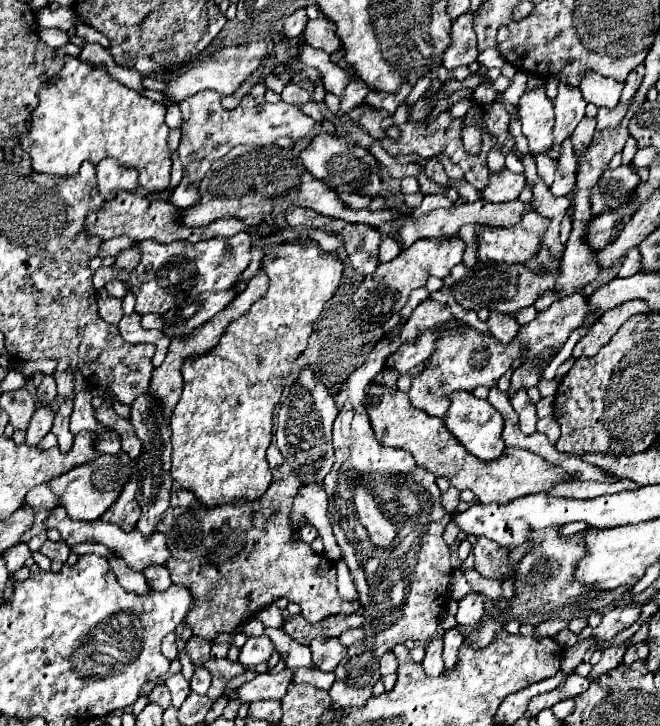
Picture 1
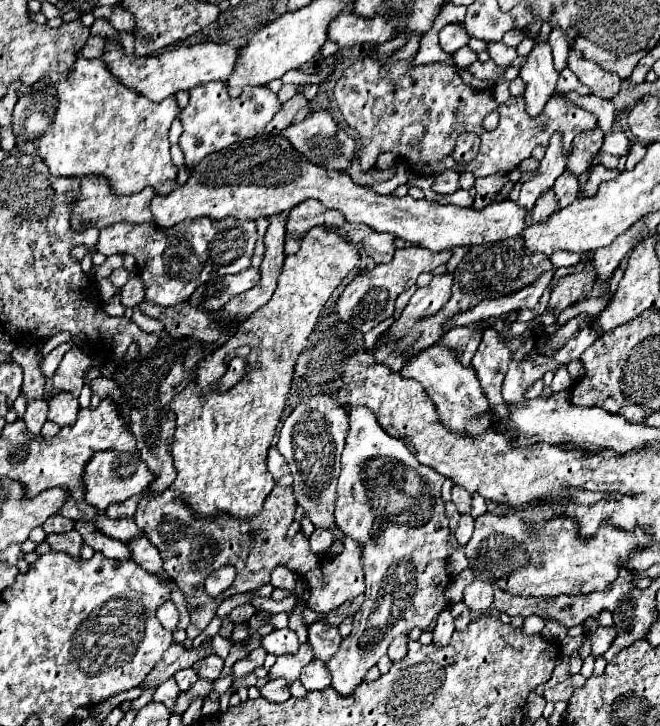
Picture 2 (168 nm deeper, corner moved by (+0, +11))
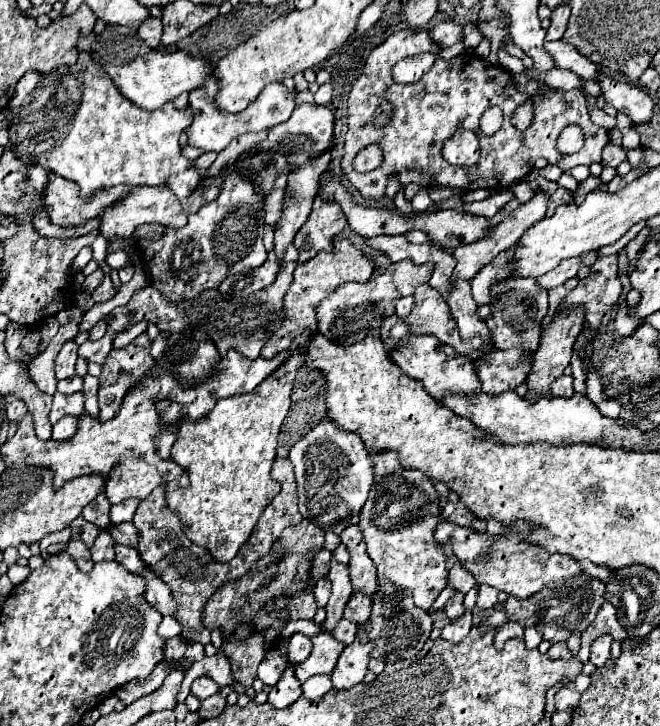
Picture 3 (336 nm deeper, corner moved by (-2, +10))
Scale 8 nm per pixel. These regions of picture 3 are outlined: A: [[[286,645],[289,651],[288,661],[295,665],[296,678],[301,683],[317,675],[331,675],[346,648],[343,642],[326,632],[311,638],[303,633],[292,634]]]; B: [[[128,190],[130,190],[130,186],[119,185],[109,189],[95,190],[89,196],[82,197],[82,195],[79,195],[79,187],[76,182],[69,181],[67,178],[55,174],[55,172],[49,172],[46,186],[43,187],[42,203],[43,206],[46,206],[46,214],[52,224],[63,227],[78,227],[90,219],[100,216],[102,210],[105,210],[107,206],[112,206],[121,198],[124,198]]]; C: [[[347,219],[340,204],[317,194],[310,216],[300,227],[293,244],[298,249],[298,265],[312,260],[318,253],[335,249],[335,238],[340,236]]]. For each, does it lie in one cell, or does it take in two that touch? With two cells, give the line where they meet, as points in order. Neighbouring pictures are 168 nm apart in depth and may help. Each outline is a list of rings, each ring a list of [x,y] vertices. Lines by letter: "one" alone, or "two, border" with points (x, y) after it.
A: two, border (311, 638), (312, 648), (309, 655), (306, 659), (295, 665)
B: one
C: one

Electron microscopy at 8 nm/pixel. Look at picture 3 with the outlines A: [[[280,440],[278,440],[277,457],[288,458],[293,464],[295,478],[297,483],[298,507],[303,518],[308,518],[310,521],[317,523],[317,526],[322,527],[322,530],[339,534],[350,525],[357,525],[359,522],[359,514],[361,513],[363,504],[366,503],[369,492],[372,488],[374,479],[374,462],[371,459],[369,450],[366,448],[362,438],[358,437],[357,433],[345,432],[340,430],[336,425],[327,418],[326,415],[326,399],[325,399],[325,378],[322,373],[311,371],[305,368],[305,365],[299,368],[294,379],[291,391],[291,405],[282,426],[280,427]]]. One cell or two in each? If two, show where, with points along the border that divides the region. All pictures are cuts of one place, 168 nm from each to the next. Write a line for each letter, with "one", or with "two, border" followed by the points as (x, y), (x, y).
A: two, border (326, 417), (324, 416), (318, 421), (289, 449), (287, 457)

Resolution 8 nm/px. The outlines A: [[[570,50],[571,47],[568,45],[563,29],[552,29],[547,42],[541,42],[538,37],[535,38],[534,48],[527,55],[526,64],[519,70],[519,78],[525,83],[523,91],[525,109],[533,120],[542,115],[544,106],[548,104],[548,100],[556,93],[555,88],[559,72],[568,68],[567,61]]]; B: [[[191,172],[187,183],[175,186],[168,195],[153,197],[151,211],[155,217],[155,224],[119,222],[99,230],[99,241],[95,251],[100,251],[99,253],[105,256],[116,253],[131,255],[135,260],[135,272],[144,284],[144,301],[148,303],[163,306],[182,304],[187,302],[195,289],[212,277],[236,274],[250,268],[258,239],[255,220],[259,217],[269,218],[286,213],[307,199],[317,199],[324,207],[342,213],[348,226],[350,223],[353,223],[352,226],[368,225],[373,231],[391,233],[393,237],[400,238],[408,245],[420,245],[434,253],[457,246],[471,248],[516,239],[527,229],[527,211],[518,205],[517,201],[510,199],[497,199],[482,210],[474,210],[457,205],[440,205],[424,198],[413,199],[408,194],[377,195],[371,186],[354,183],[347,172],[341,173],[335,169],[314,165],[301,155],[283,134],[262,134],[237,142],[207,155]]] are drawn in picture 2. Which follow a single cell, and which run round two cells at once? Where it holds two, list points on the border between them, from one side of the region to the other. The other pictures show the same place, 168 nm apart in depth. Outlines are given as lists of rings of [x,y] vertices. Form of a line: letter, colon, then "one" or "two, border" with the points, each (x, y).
A: two, border (547, 42), (553, 66), (558, 72)
B: two, border (254, 220), (202, 216), (181, 220), (167, 228), (154, 224)

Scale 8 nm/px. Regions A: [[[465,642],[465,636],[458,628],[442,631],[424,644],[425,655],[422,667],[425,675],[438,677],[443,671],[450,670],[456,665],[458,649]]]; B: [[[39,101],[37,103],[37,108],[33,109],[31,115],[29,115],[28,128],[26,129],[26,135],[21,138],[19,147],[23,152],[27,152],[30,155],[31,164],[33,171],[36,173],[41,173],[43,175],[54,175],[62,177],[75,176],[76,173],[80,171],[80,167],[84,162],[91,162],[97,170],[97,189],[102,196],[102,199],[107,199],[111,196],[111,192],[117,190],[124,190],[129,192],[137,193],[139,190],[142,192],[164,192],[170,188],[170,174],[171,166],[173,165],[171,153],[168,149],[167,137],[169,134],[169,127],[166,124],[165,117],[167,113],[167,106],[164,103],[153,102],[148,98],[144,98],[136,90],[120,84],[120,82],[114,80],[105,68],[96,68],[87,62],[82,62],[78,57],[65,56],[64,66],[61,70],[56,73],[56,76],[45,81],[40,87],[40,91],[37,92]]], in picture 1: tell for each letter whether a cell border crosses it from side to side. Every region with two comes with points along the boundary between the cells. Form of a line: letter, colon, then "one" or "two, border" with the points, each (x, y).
A: two, border (441, 634), (440, 636), (443, 641), (442, 659), (445, 670)
B: two, border (96, 166), (105, 157), (114, 158), (136, 173), (136, 182), (140, 189)

